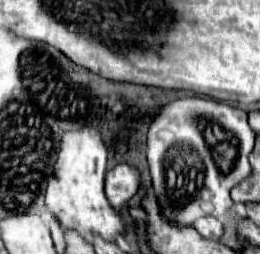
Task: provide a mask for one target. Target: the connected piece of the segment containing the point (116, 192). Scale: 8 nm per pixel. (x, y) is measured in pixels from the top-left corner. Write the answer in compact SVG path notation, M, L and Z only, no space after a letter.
M118 164L106 172L106 196L114 208L128 202L140 186L140 174L128 164Z

